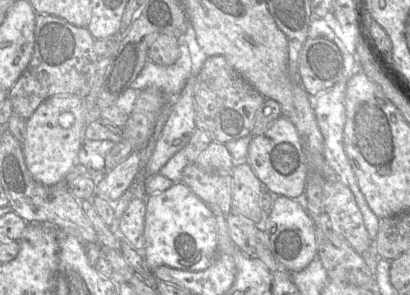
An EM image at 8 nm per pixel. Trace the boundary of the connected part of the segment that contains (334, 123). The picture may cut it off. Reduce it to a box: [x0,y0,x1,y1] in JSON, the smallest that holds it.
[307,19,380,241]

